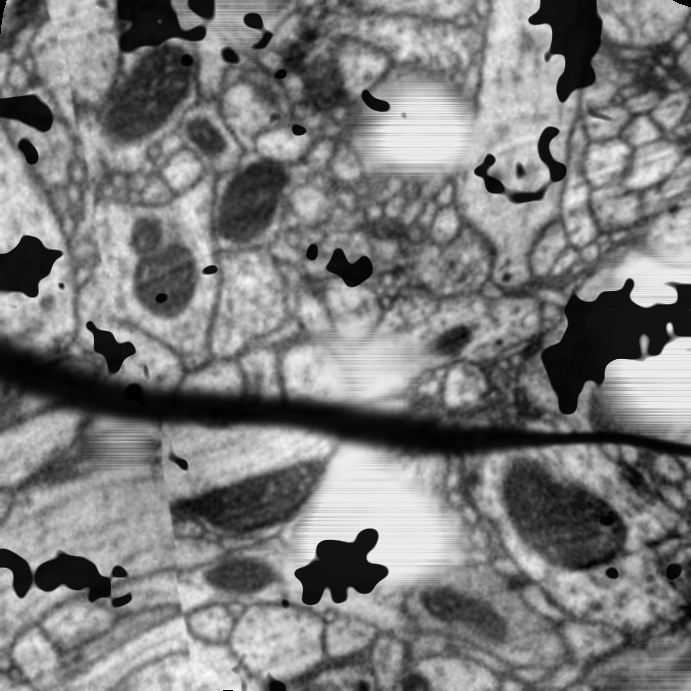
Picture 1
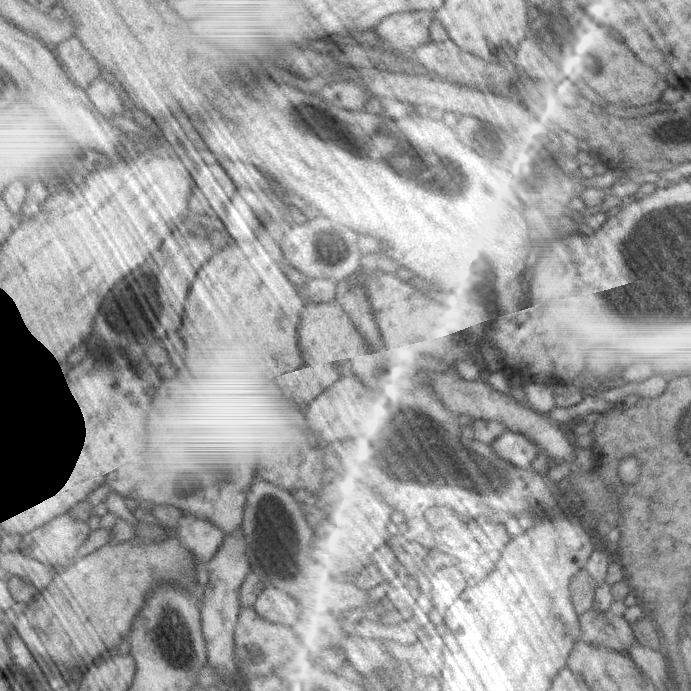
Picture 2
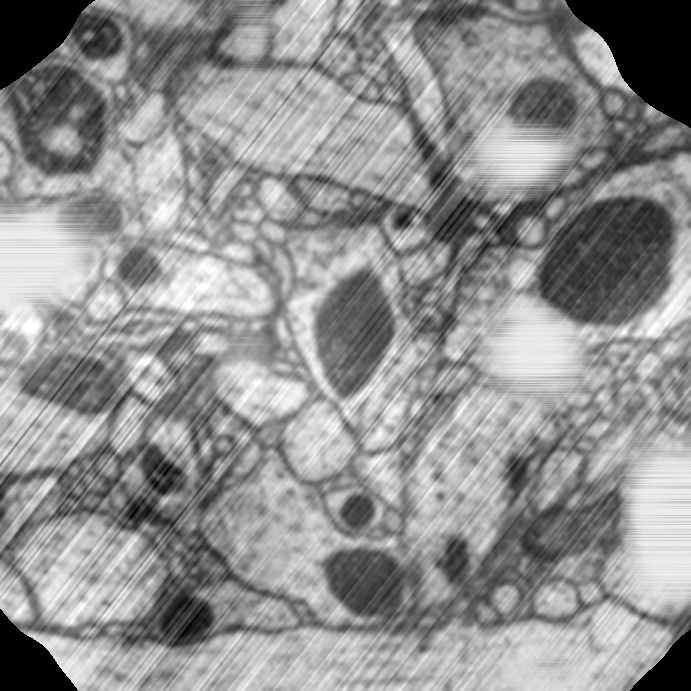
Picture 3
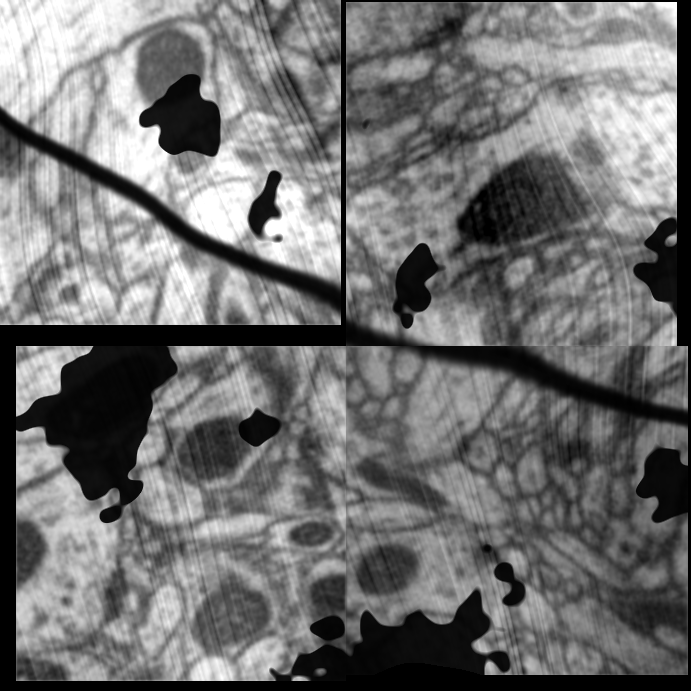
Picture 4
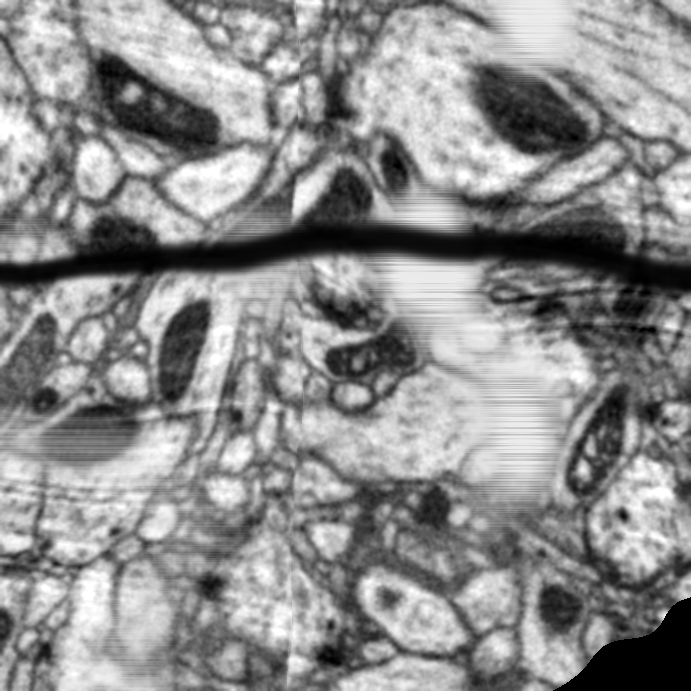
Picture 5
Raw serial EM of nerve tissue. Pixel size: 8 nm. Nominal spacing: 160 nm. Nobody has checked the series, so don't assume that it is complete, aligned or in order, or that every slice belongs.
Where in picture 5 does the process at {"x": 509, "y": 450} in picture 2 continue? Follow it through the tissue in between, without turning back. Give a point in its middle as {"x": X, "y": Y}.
{"x": 356, "y": 396}

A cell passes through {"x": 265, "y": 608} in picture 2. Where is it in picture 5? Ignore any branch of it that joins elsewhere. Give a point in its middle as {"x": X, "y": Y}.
{"x": 94, "y": 173}

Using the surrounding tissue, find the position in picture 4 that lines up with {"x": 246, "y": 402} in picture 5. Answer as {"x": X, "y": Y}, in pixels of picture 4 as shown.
{"x": 463, "y": 443}

